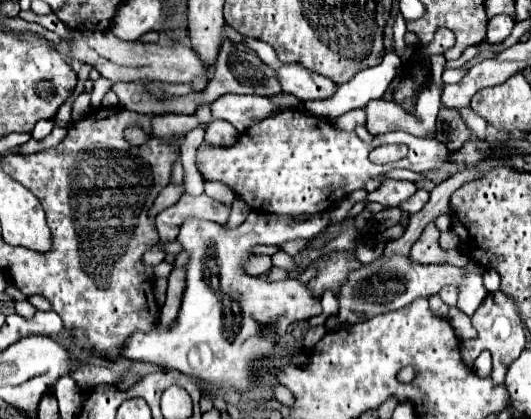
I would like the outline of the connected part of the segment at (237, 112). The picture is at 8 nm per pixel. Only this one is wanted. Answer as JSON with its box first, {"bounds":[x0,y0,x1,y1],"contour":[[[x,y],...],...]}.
{"bounds":[211,94,278,133],"contour":[[[224,94],[211,104],[211,110],[214,119],[226,120],[242,133],[256,121],[276,113],[278,107],[266,97]]]}

